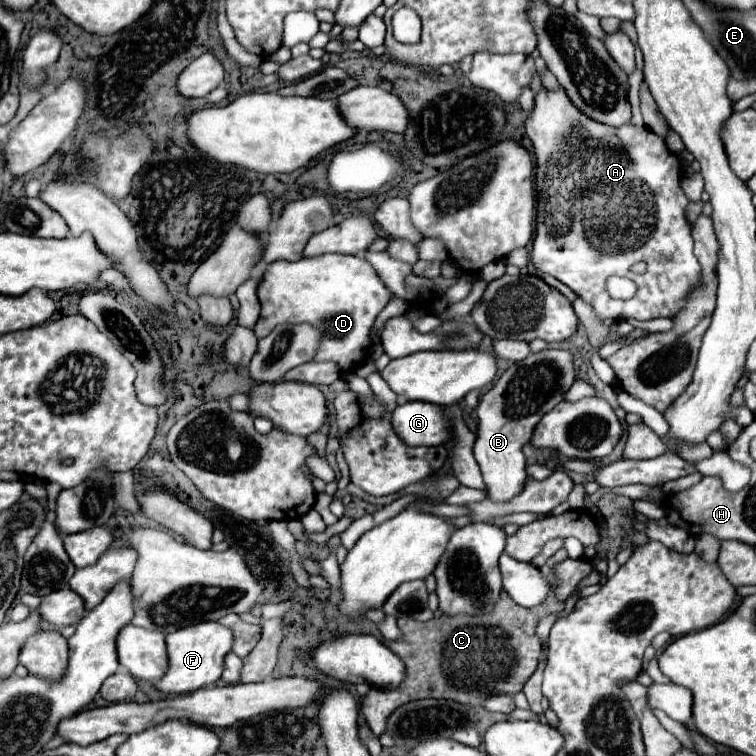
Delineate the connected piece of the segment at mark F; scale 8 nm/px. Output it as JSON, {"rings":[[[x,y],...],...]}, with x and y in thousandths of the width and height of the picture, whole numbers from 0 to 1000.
{"rings":[[[263,823],[261,828],[247,828],[234,836],[226,836],[218,844],[224,865],[224,886],[202,907],[216,918],[247,918],[269,907],[279,907],[292,897],[295,870],[306,860],[308,839],[287,823]]]}

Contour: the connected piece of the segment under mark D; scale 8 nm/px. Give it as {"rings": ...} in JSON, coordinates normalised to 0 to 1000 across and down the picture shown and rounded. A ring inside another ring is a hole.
{"rings":[[[427,336],[419,341],[398,341],[393,347],[366,344],[353,349],[351,362],[343,373],[340,392],[345,399],[345,418],[337,429],[337,444],[351,447],[364,431],[369,429],[414,429],[417,434],[427,437],[427,450],[422,455],[422,463],[414,474],[414,479],[443,479],[454,492],[462,492],[480,481],[488,474],[491,463],[491,447],[488,439],[493,434],[493,426],[499,415],[512,405],[517,397],[517,386],[496,368],[496,357],[485,352],[483,341],[475,339],[454,339],[454,336]]]}

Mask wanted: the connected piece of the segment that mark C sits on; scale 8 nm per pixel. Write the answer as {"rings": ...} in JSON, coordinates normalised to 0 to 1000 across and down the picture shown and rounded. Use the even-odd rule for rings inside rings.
{"rings":[[[665,780],[655,807],[636,815],[581,815],[567,823],[549,823],[544,817],[528,817],[525,828],[533,836],[533,847],[509,852],[536,876],[538,897],[525,913],[491,910],[480,923],[478,942],[496,974],[504,974],[512,960],[512,950],[528,934],[557,923],[594,923],[618,931],[636,931],[647,918],[668,915],[684,918],[692,913],[697,897],[708,889],[716,868],[716,849],[708,844],[710,820],[734,810],[734,794],[729,788],[708,802],[692,804],[681,799]]]}

